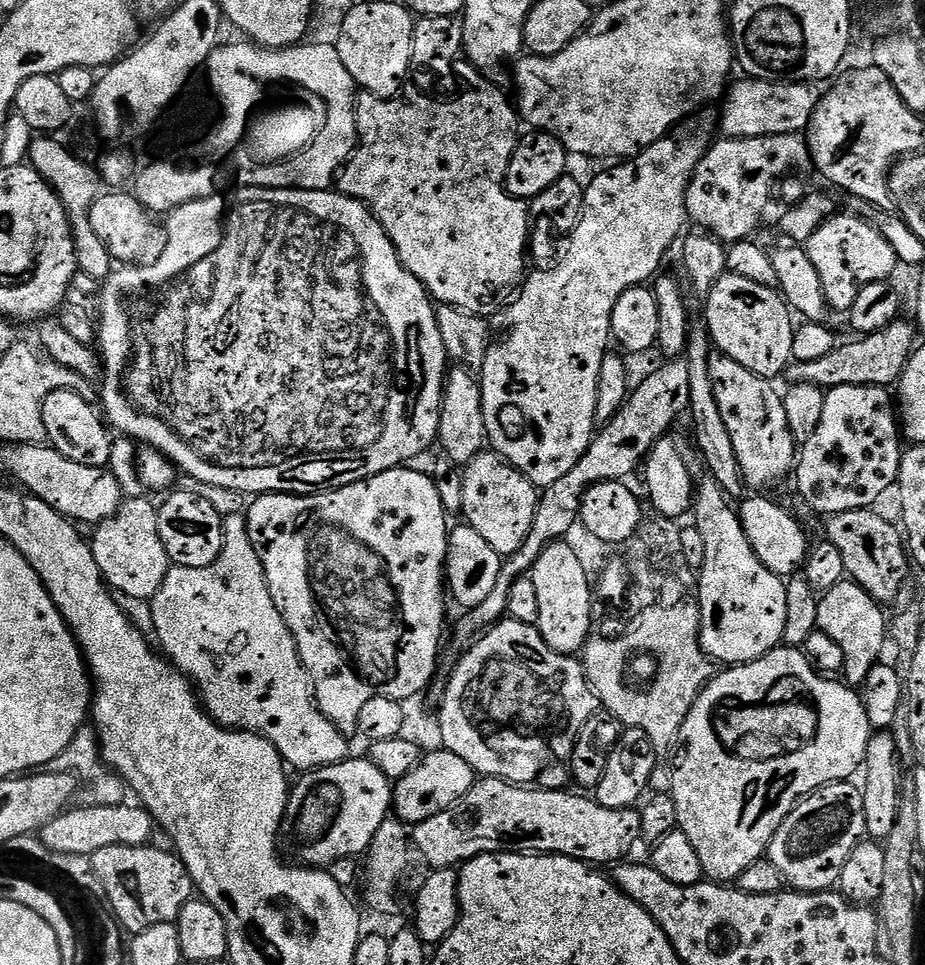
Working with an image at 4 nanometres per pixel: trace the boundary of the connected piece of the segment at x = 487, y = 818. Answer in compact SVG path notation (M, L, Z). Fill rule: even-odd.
M480 778L452 808L415 825L410 835L432 870L463 866L475 856L491 852L555 854L593 866L612 866L623 861L636 840L638 844L641 839L639 811L607 808L591 795L580 795L584 796L575 796L572 790L549 790Z

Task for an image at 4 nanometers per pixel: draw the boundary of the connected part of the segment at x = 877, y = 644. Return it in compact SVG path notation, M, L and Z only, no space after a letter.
M845 578L831 590L819 597L817 629L825 632L836 643L838 651L844 655L843 679L852 686L863 686L873 666L881 663L885 642L890 636L890 620L884 617L881 601L862 587L861 584Z

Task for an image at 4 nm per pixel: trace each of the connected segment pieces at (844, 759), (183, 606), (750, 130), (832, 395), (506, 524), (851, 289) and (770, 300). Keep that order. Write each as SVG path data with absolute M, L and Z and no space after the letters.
M781 646L767 652L762 658L758 658L749 664L737 664L723 669L724 673L713 675L712 681L707 684L696 702L686 722L680 731L679 748L680 761L676 768L671 769L672 790L674 806L678 806L678 828L690 838L694 851L698 853L698 862L702 862L702 870L705 877L712 882L736 882L741 874L754 862L758 862L767 853L768 844L774 838L778 826L782 826L785 818L796 809L797 804L817 792L819 788L825 788L827 784L838 784L853 779L856 771L861 771L868 755L868 743L872 741L874 729L870 718L867 716L865 697L855 687L849 686L843 679L831 680L828 676L819 676L814 665L808 661L808 656L796 646Z
M243 515L224 516L224 545L222 554L210 566L197 568L169 567L158 594L150 601L152 628L160 639L158 648L175 664L202 697L209 716L223 728L256 732L265 736L280 752L285 765L300 770L315 770L349 759L349 737L336 729L336 724L322 714L312 691L312 679L300 661L298 646L292 631L286 626L266 582L258 550L250 542L248 521Z
M743 78L731 85L723 97L724 113L718 120L725 137L741 140L742 138L762 138L763 136L781 136L791 132L800 134L807 129L816 112L818 92L811 83L789 84L779 80L753 80Z
M838 386L827 389L822 410L822 422L818 430L806 441L798 452L798 463L794 471L796 488L800 496L821 518L853 512L859 508L871 509L876 498L900 478L900 463L905 454L902 445L902 425L898 419L898 408L887 387Z
M485 450L463 469L464 507L463 519L502 558L514 555L532 533L534 514L538 507L538 489L519 470L495 451Z
M833 216L817 230L815 244L814 259L818 278L822 278L824 292L832 302L836 302L836 299L850 302L858 298L858 294L867 284L879 280L887 281L891 277L888 275L898 268L898 261L890 242L881 234L875 223L868 221L867 224L860 216Z
M725 274L722 278L718 278L718 282L708 293L706 303L708 303L708 320L706 319L708 334L713 345L723 355L741 363L758 376L775 378L774 376L780 376L783 372L785 375L789 371L793 363L792 351L796 328L794 323L792 324L794 316L788 307L788 302L776 288L767 288L758 282L750 282L750 278Z

